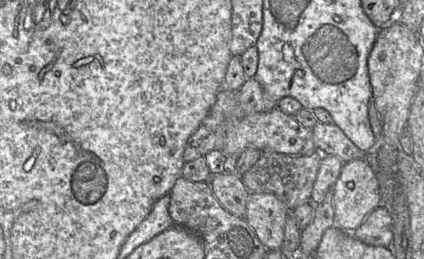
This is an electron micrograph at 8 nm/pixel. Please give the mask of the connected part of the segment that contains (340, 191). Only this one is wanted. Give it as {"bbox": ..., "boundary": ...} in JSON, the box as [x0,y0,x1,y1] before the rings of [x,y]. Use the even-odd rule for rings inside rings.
{"bbox":[333,158,382,232],"boundary":[[[366,158],[343,163],[341,173],[333,186],[333,207],[335,225],[347,232],[354,232],[378,206],[382,198],[373,167]]]}

